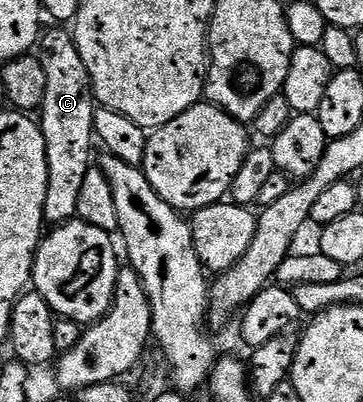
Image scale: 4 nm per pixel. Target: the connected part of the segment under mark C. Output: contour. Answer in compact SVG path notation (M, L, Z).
M50 27L41 34L40 40L36 46L36 56L38 62L44 67L44 76L48 79L48 88L44 91L44 103L40 110L40 124L42 127L42 134L44 135L44 147L48 155L48 191L44 191L44 222L47 226L57 227L64 225L68 221L75 220L78 216L78 207L80 205L80 190L84 188L84 179L88 175L88 171L92 167L90 161L94 157L94 145L96 149L96 138L94 136L94 111L96 102L94 100L94 89L90 85L90 76L88 75L88 67L84 67L84 59L80 59L80 51L74 42L73 32L66 27Z

